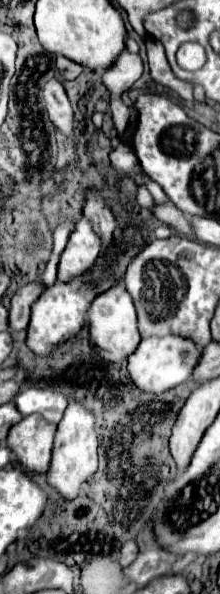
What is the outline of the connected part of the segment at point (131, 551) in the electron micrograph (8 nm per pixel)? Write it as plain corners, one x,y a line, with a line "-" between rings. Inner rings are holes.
127,541
123,547
121,547
121,559
119,559
119,565
121,567
129,567
137,557
137,543
135,541

